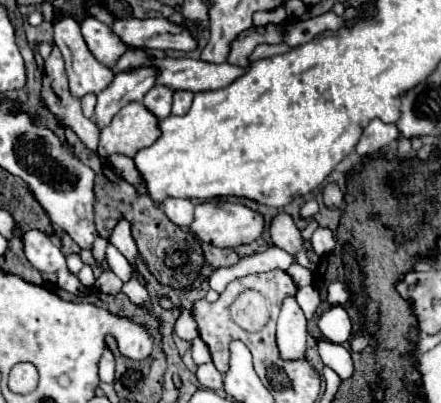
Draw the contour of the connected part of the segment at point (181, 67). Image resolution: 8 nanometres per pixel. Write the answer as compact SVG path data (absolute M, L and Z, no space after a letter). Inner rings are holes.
M154 58L154 64L158 64L158 68L162 70L162 74L158 76L158 84L166 84L172 90L190 92L226 88L248 72L248 66L242 68L232 66L228 62L208 64L194 58L164 58L164 60Z

